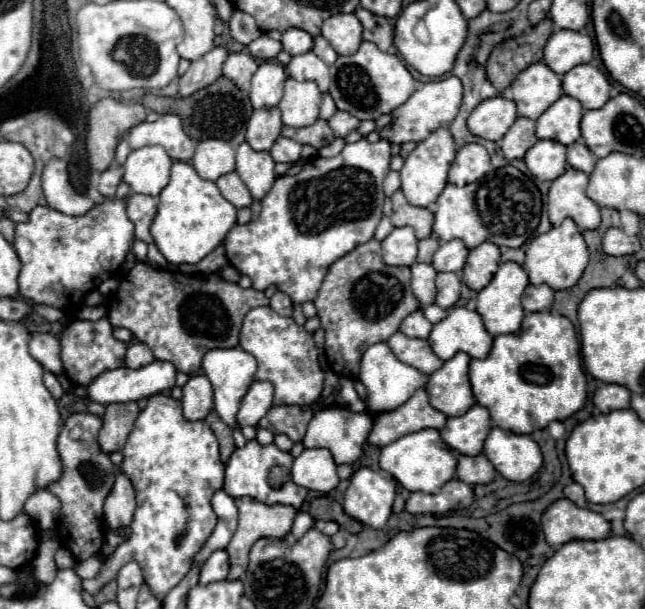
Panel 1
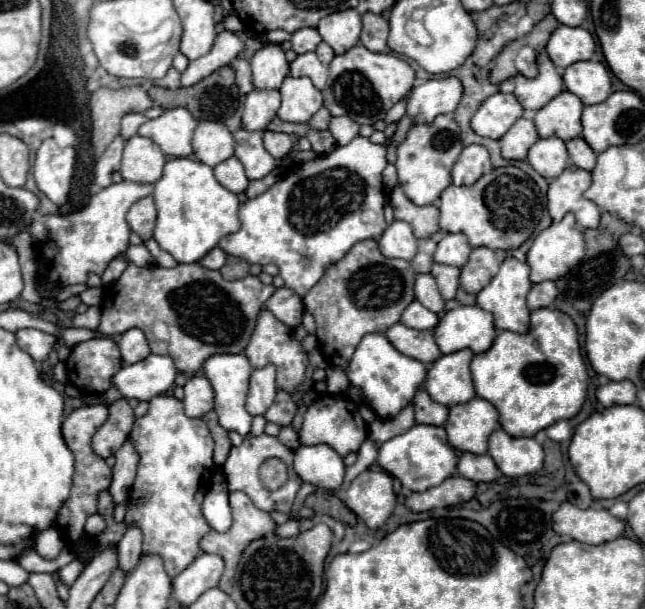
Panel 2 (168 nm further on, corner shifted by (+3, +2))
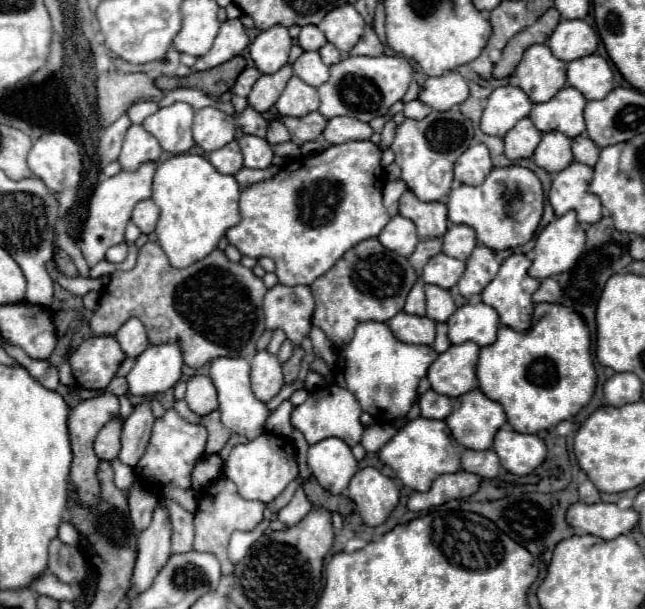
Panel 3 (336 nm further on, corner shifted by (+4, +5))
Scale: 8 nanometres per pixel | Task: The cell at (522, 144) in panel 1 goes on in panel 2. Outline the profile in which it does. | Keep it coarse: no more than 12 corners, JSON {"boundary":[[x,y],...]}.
{"boundary":[[520,117],[500,139],[504,159],[526,159],[538,141],[534,121]]}

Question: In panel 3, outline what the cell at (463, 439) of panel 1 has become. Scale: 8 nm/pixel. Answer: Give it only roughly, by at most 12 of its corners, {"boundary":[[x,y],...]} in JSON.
{"boundary":[[479,388],[455,398],[451,436],[487,450],[505,410]]}

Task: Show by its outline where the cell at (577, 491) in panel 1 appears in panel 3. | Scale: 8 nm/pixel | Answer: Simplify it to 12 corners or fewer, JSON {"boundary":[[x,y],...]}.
{"boundary":[[591,480],[579,486],[579,498],[585,504],[595,504],[601,500],[599,490]]}

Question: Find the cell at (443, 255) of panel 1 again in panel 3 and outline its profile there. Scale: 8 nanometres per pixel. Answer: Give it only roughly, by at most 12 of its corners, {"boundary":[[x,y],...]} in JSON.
{"boundary":[[451,226],[443,236],[443,252],[467,260],[475,246],[475,230]]}

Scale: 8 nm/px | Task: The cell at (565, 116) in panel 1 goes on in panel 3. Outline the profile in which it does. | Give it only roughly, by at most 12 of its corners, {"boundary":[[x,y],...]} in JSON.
{"boundary":[[565,86],[529,118],[541,132],[585,132],[579,90]]}

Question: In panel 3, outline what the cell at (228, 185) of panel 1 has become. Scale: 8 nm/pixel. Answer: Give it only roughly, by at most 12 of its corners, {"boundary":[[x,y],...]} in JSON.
{"boundary":[[237,140],[213,150],[209,162],[221,174],[235,174],[243,166]]}

